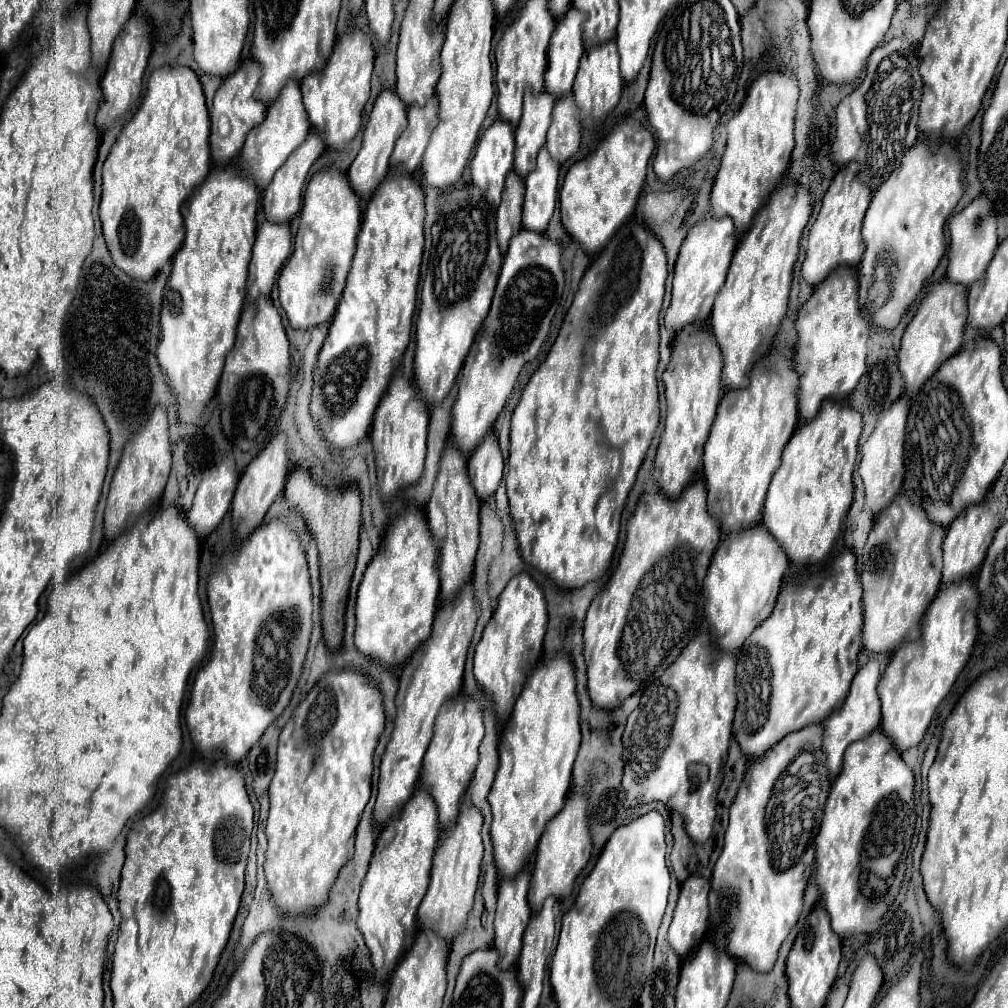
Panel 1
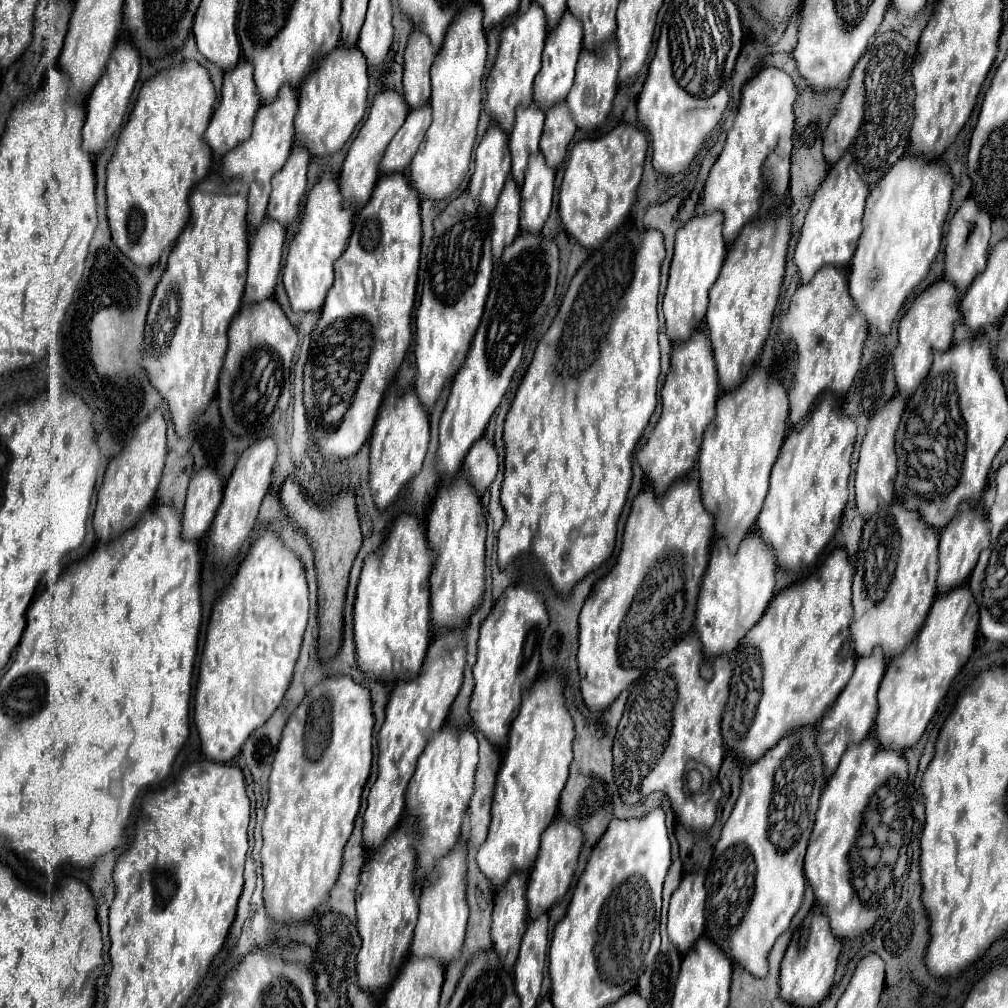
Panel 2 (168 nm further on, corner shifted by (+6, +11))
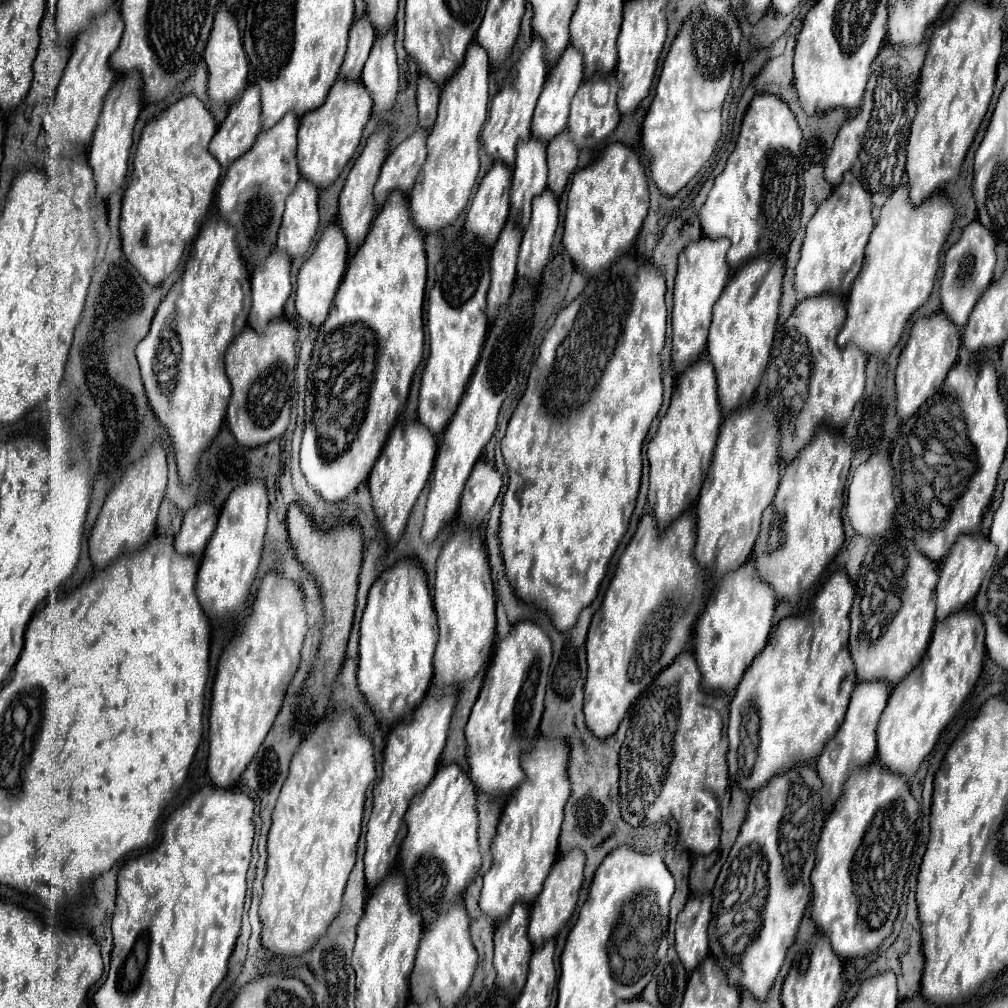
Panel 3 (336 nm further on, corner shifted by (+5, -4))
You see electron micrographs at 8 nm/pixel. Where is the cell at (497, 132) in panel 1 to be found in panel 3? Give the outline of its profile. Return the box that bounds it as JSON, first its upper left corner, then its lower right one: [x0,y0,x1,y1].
[466,162,512,246]

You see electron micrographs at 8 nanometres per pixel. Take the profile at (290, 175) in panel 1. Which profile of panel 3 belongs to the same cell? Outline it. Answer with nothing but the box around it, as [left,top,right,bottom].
[278,180,318,258]

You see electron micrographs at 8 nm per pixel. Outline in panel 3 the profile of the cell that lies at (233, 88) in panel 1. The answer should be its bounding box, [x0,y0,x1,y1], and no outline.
[210,84,260,170]

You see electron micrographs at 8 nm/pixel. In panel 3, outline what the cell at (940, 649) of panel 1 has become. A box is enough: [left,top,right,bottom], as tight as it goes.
[876,608,984,778]

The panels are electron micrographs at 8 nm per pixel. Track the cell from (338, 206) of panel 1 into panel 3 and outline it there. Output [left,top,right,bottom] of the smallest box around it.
[296,224,348,326]

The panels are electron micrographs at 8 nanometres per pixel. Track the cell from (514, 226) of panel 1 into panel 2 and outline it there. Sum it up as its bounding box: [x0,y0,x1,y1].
[491,175,521,263]

